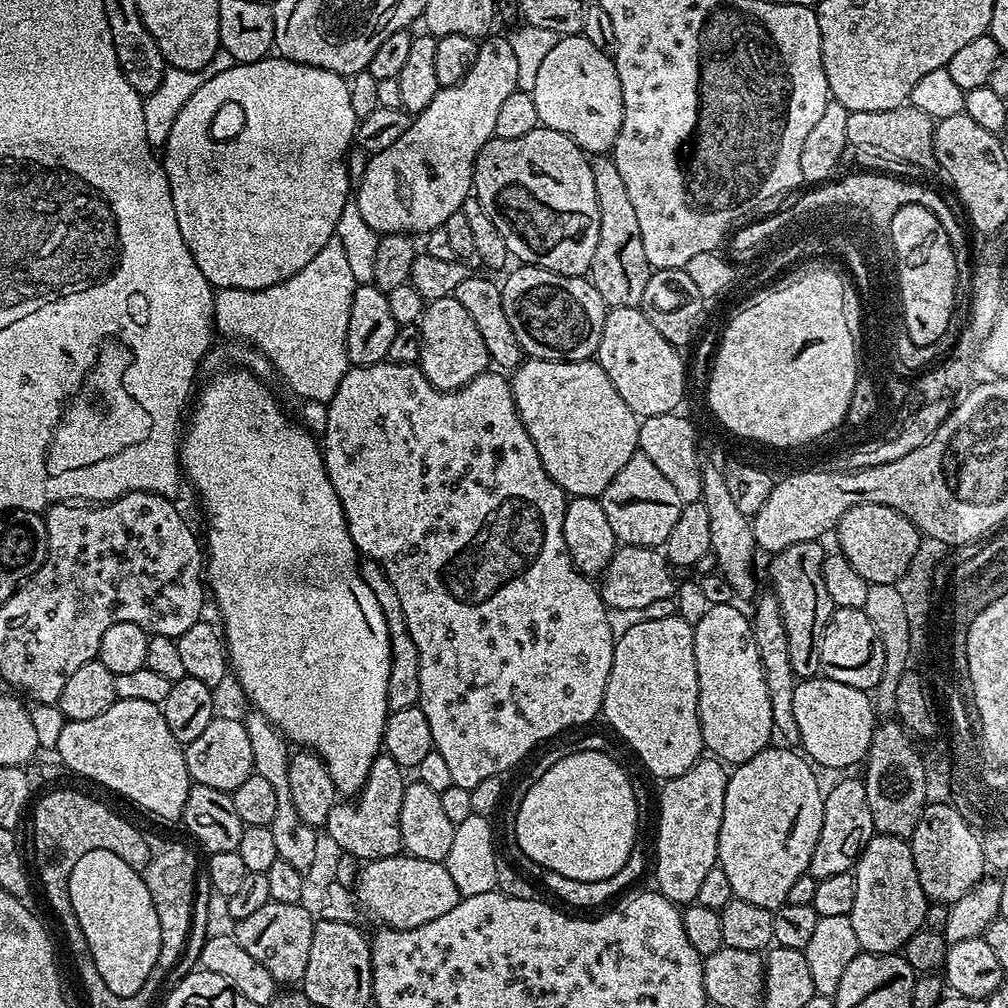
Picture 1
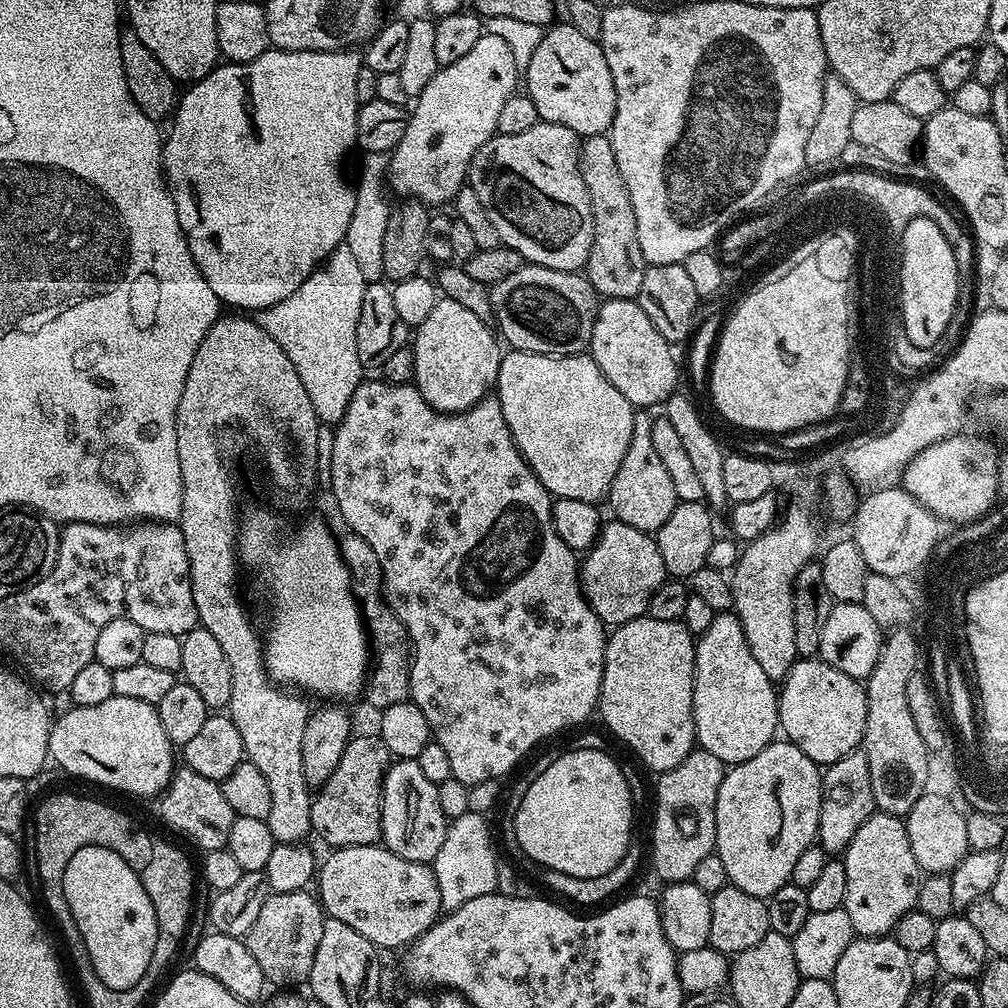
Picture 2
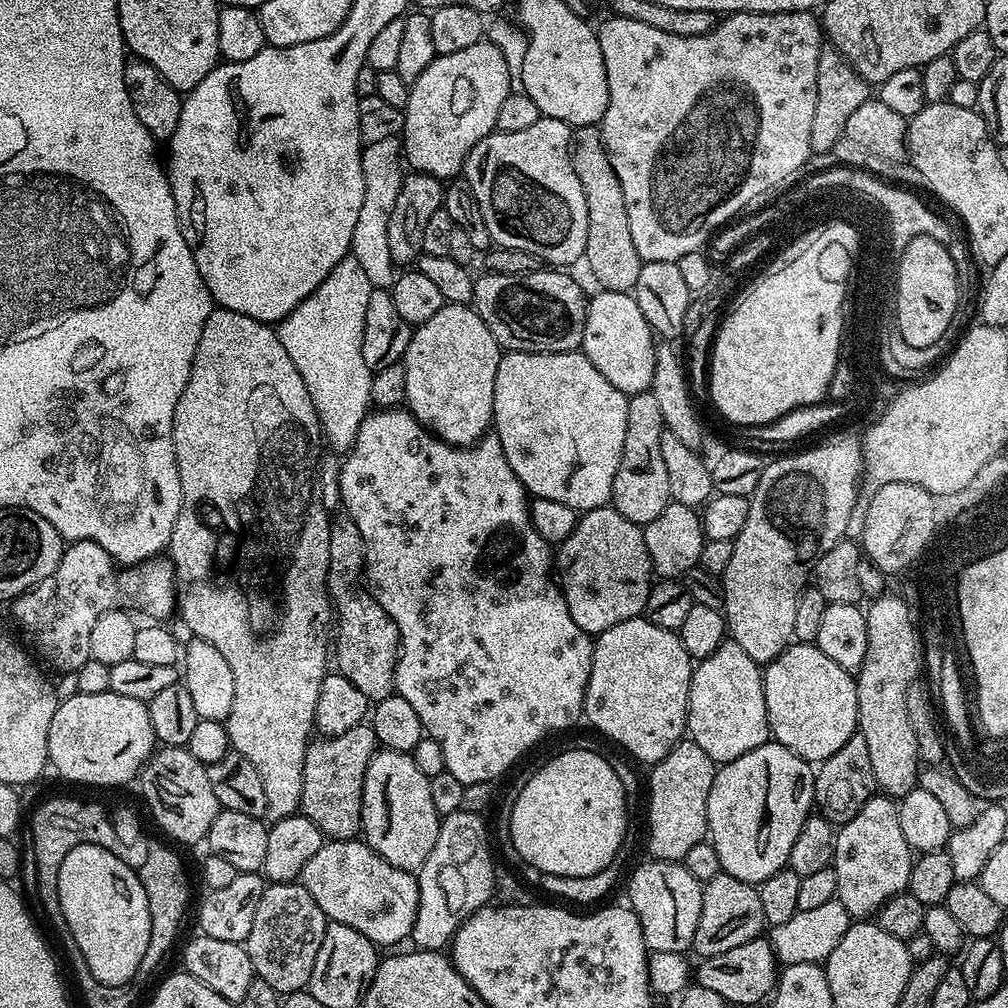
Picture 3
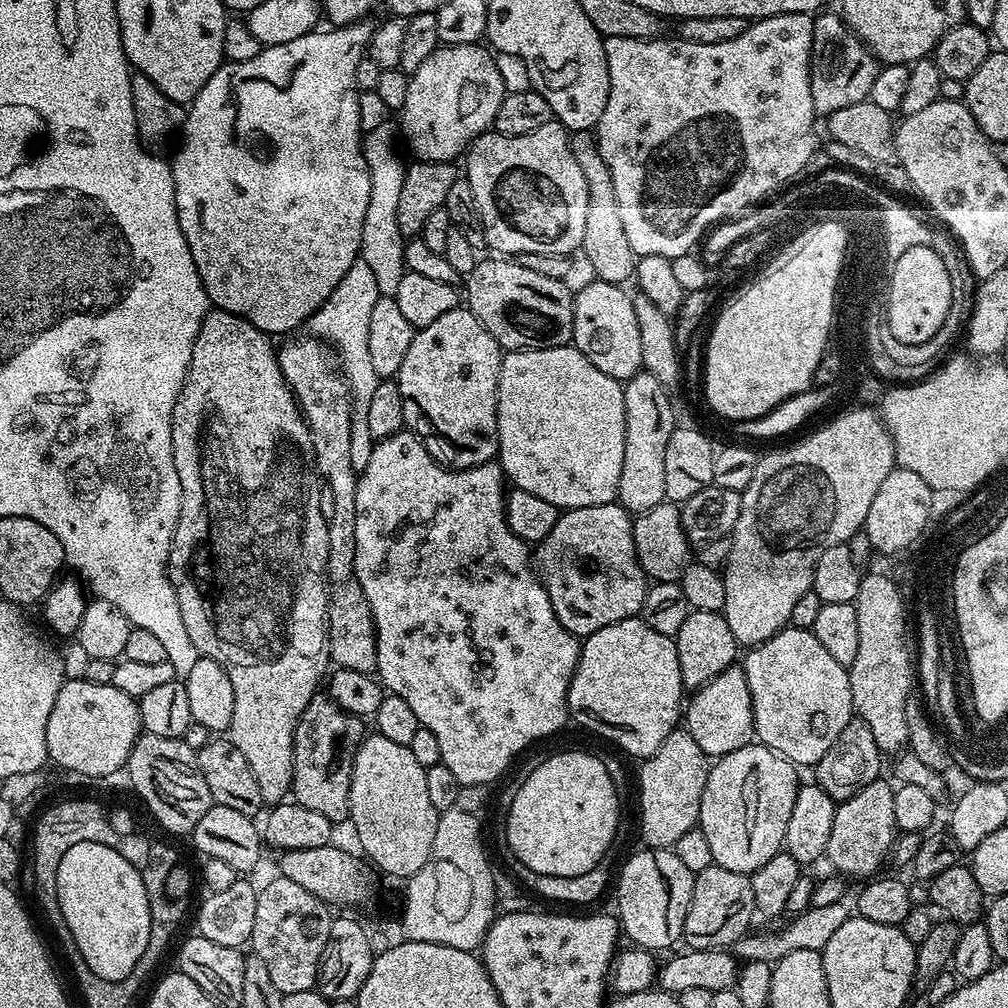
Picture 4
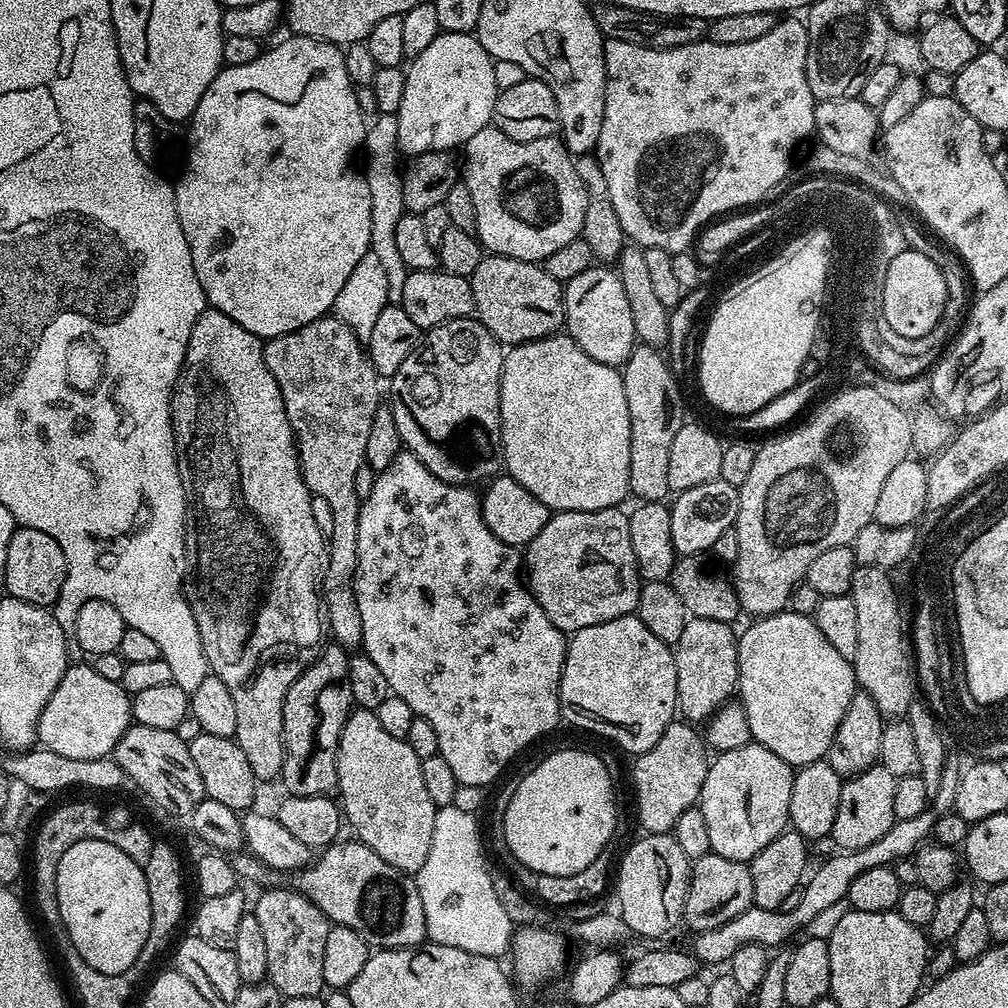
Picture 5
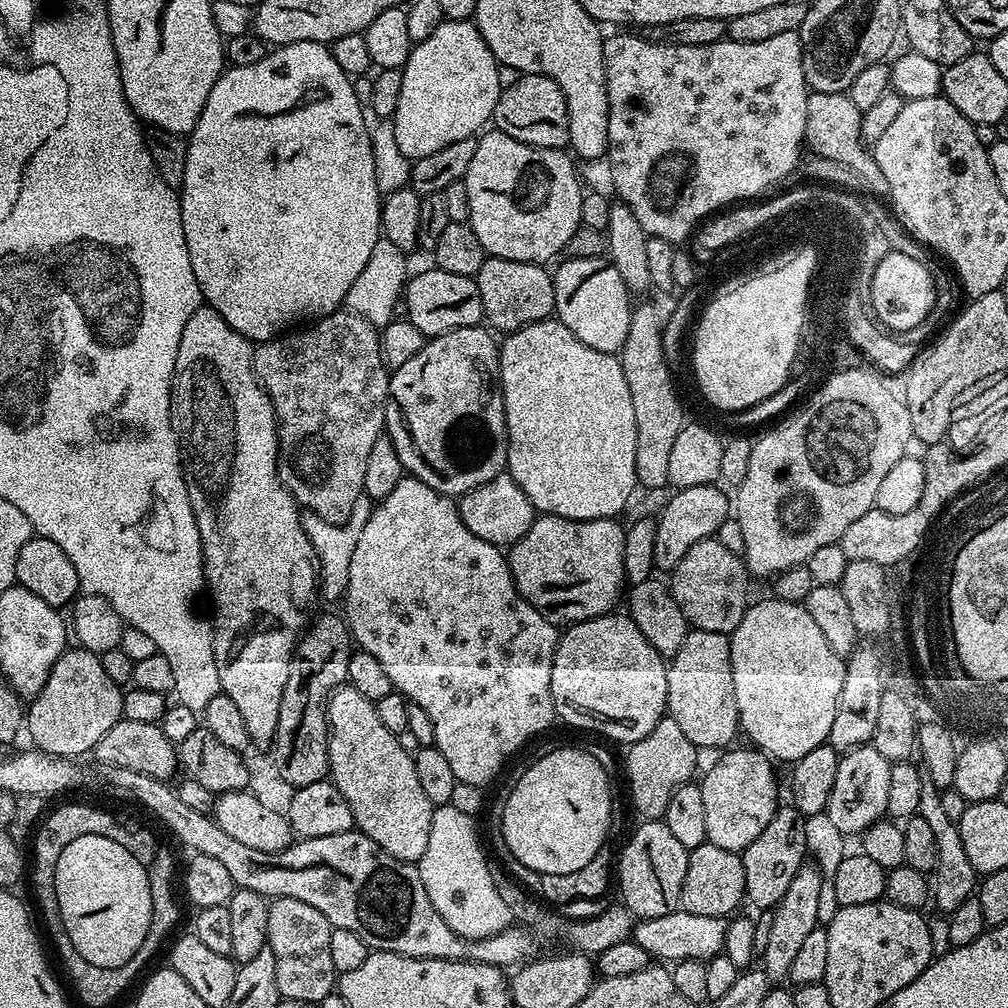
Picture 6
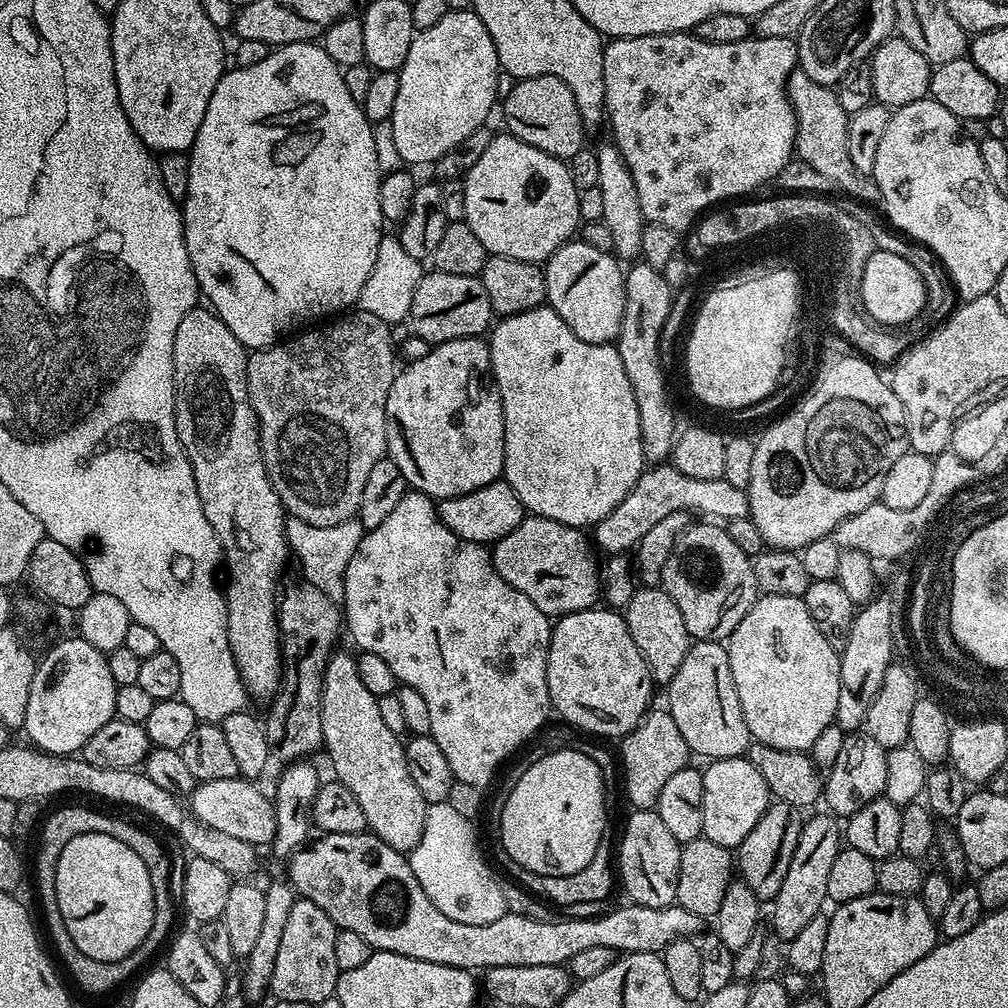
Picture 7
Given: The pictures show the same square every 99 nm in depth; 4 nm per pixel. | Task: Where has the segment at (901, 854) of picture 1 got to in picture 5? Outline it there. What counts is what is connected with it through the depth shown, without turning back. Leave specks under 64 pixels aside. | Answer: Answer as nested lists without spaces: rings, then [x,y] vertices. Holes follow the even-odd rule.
[[[879,762],[866,769],[862,774],[845,779],[841,786],[841,797],[830,835],[836,848],[850,852],[870,846],[890,830],[897,821],[894,814],[894,786],[897,776],[890,774]]]

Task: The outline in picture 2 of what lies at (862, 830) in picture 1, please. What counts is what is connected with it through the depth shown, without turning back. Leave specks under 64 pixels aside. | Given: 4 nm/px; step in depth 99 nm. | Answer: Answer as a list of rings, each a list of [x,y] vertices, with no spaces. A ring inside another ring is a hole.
[[[857,750],[838,758],[838,762],[827,765],[822,772],[822,791],[820,794],[819,847],[828,854],[843,854],[850,846],[858,826],[871,818],[877,811],[873,791],[870,786],[870,766],[868,753]]]

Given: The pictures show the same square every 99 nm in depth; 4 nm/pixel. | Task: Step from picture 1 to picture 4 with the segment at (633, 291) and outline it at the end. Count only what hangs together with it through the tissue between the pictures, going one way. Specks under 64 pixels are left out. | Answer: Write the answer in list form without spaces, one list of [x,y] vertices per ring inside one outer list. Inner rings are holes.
[[[591,131],[573,132],[570,136],[572,153],[578,162],[578,170],[582,170],[582,178],[586,178],[588,201],[586,202],[586,230],[582,234],[582,253],[592,267],[591,275],[602,282],[627,285],[633,279],[638,259],[634,250],[630,250],[630,242],[626,239],[626,230],[622,226],[622,218],[618,211],[618,198],[614,194],[614,182],[610,178],[610,170],[596,146],[596,137]]]

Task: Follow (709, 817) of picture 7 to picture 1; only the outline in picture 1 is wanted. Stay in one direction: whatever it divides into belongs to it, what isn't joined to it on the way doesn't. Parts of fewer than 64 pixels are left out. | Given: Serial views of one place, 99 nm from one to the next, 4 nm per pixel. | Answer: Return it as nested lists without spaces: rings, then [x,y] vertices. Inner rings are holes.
[[[767,746],[731,771],[718,834],[718,867],[730,881],[735,899],[775,910],[785,903],[794,882],[808,872],[814,846],[818,846],[818,834],[822,834],[824,817],[825,793],[822,788],[820,792],[814,771],[813,765],[801,753],[783,746]]]

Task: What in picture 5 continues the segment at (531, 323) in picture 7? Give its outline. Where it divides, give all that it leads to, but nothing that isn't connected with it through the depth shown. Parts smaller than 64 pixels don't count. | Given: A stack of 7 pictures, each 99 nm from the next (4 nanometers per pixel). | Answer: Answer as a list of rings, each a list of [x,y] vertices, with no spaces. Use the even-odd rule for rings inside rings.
[[[567,334],[547,336],[544,340],[531,340],[509,347],[504,353],[500,379],[500,451],[507,475],[526,486],[526,490],[530,490],[530,494],[534,494],[534,498],[538,498],[538,502],[545,504],[552,512],[593,512],[623,505],[623,500],[630,496],[630,410],[626,410],[623,375],[602,362],[594,362],[594,358],[583,352]]]

